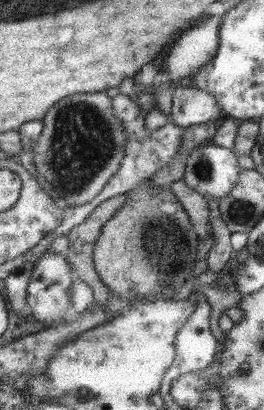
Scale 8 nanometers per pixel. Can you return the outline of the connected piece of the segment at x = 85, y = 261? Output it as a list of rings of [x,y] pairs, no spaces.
[[[123,194],[99,203],[84,222],[73,226],[66,234],[69,246],[67,246],[68,250],[63,258],[71,266],[74,278],[79,278],[81,282],[85,282],[85,286],[91,288],[94,301],[103,310],[107,304],[107,286],[101,283],[101,279],[94,269],[92,251],[101,228],[125,200],[126,194]]]

